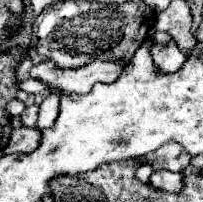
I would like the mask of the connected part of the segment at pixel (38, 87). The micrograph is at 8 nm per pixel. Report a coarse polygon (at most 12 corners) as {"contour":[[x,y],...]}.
{"contour":[[39,78],[19,82],[29,94],[43,94],[51,86]]}

